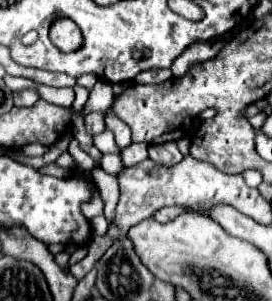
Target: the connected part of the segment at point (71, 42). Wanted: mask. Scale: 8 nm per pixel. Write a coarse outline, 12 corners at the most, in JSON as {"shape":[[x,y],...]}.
{"shape":[[59,18],[51,26],[51,40],[59,50],[83,46],[77,24]]}

